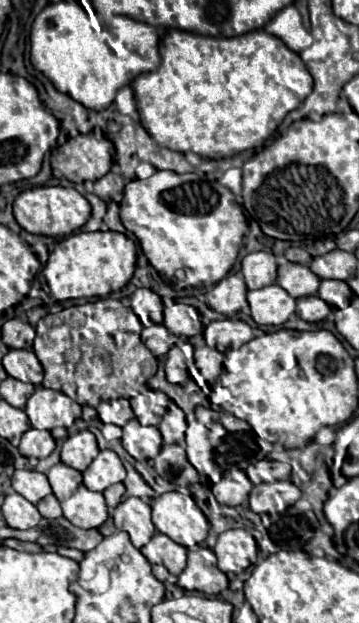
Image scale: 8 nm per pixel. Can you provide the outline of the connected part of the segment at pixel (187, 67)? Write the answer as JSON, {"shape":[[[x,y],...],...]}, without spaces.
{"shape":[[[169,30],[159,44],[159,54],[161,66],[153,72],[139,74],[131,82],[141,124],[159,146],[177,152],[191,150],[201,158],[221,160],[261,146],[269,136],[273,136],[283,118],[313,90],[313,78],[309,70],[305,70],[301,58],[277,36],[265,30],[253,30],[233,38],[211,38],[185,30]]]}

